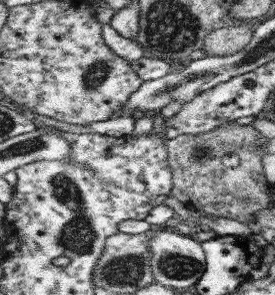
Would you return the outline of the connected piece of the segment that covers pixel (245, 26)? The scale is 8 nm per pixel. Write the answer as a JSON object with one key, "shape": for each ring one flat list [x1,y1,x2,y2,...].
{"shape":[[241,23,230,28,214,31,207,38,204,50,207,55,233,55,244,51,255,37,256,27,252,23]]}

